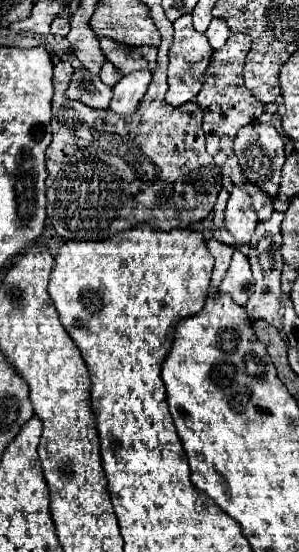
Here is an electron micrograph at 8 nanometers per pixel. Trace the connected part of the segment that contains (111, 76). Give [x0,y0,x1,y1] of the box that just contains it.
[99,61,123,87]

